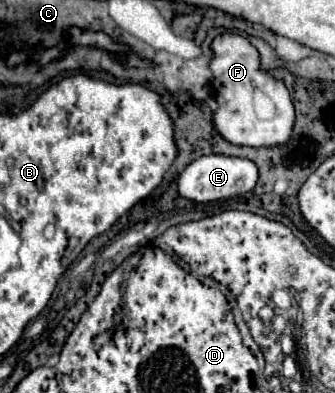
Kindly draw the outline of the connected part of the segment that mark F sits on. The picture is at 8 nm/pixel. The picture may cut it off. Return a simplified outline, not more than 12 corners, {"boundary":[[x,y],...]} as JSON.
{"boundary":[[241,35],[213,41],[213,123],[233,145],[287,145],[295,109]]}

